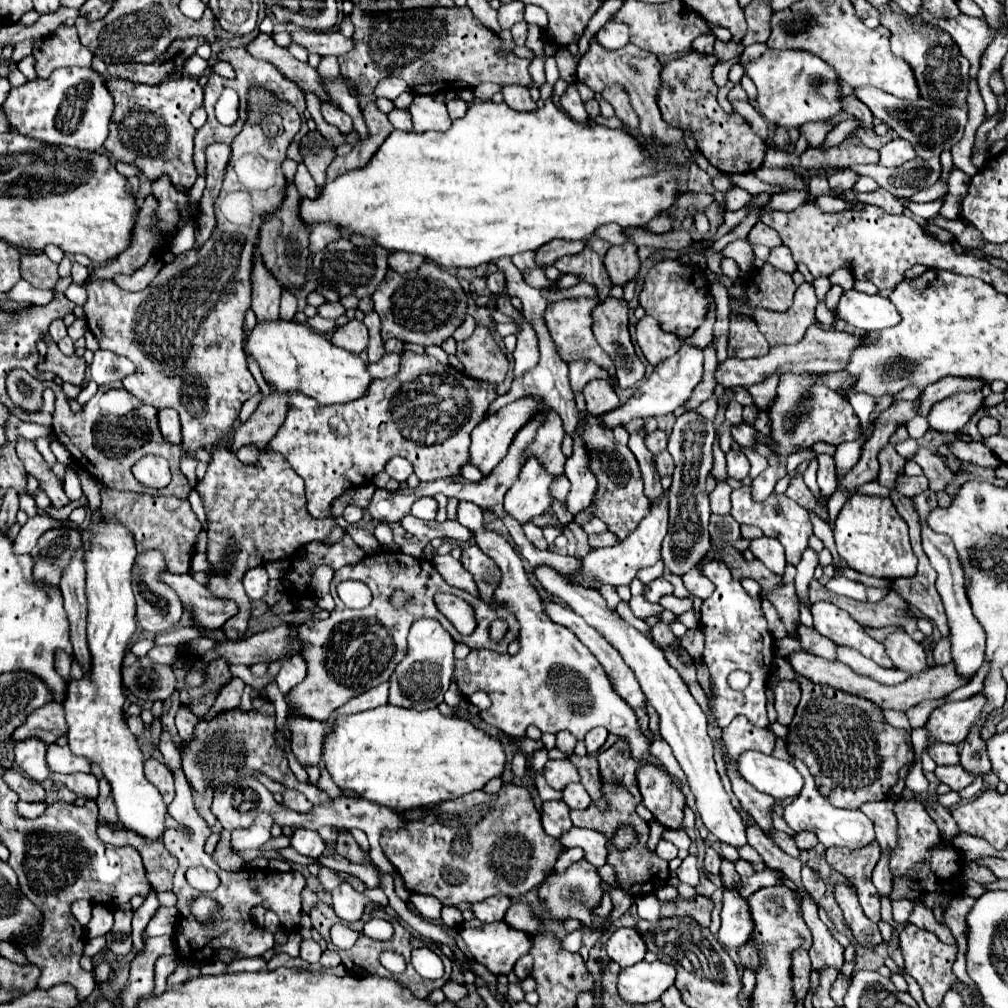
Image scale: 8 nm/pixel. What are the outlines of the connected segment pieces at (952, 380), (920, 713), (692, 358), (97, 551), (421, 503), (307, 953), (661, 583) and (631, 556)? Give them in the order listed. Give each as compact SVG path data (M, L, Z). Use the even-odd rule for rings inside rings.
M949 376L943 378L931 386L927 386L921 394L921 406L919 414L927 416L927 412L931 410L931 404L935 404L935 400L943 400L951 394L957 392L965 392L965 390L981 390L985 388L985 380L975 380L975 378L961 378L961 376Z
M940 698L939 700L926 700L922 703L919 703L915 706L912 706L906 711L906 715L910 721L910 725L912 728L919 728L923 727L927 720L929 719L929 716L931 712L938 708L939 706L942 706L945 704L945 700L943 698Z
M679 338L681 348L673 358L667 358L665 362L661 362L653 374L641 382L641 386L635 390L635 394L619 408L611 410L609 414L601 414L601 424L607 426L609 430L613 430L615 426L625 426L635 418L653 418L653 416L663 416L673 412L675 408L679 408L693 392L693 388L697 386L697 382L703 376L703 350L697 346L687 344L687 338Z
M91 522L93 532L91 548L85 554L87 570L87 642L91 650L91 670L81 680L69 680L67 698L63 702L67 720L67 740L73 754L87 758L103 770L105 780L111 786L111 794L117 806L119 822L123 828L137 832L147 842L163 838L167 826L167 804L145 776L145 758L123 718L123 682L121 662L125 648L135 634L135 596L131 590L131 570L135 562L135 544L131 532L117 522Z
M419 498L413 504L411 514L417 516L417 518L423 518L423 520L435 520L435 516L437 516L437 500L435 498Z
M303 942L301 944L301 958L305 960L305 962L309 962L309 964L315 964L315 962L319 962L319 958L321 958L321 948L319 948L319 944L317 942Z
M661 576L661 578L657 578L657 580L653 580L653 582L649 582L649 584L645 586L643 598L645 598L645 600L649 600L649 602L659 602L662 596L672 593L672 584L669 584L669 582Z
M667 492L663 496L663 500L657 500L651 506L651 512L643 518L643 522L639 524L639 528L633 534L629 534L623 542L619 542L613 548L591 550L583 558L583 570L581 570L581 574L579 576L567 574L565 578L571 580L571 582L589 586L589 588L595 588L595 580L599 580L603 584L613 584L613 586L619 586L619 584L627 584L629 586L631 580L635 578L637 570L653 566L655 562L659 562L659 546L661 546L665 534L667 534Z

